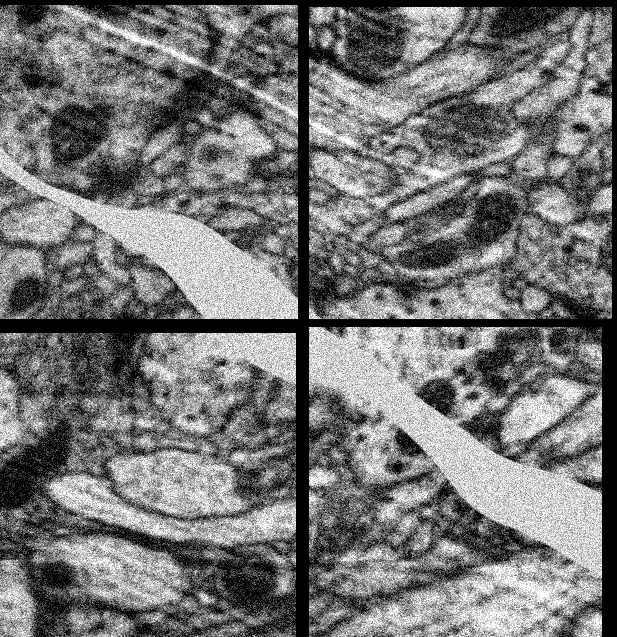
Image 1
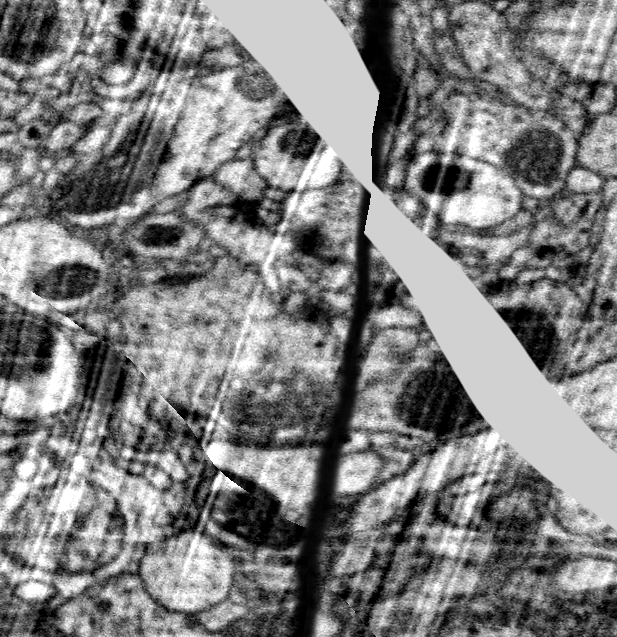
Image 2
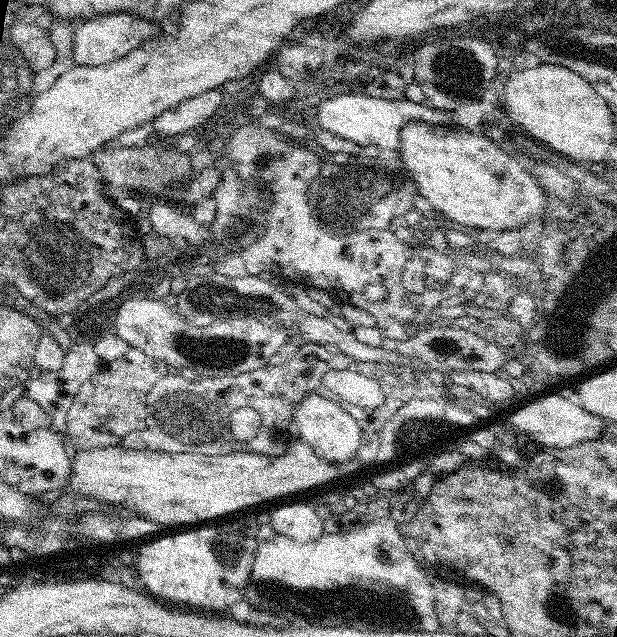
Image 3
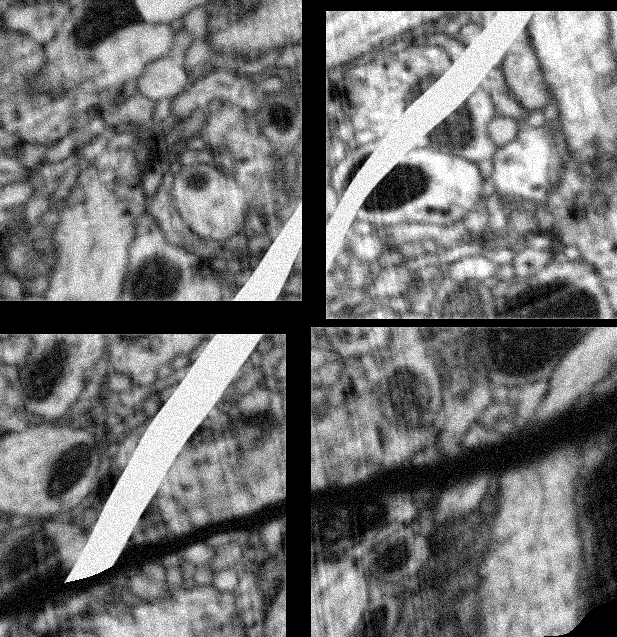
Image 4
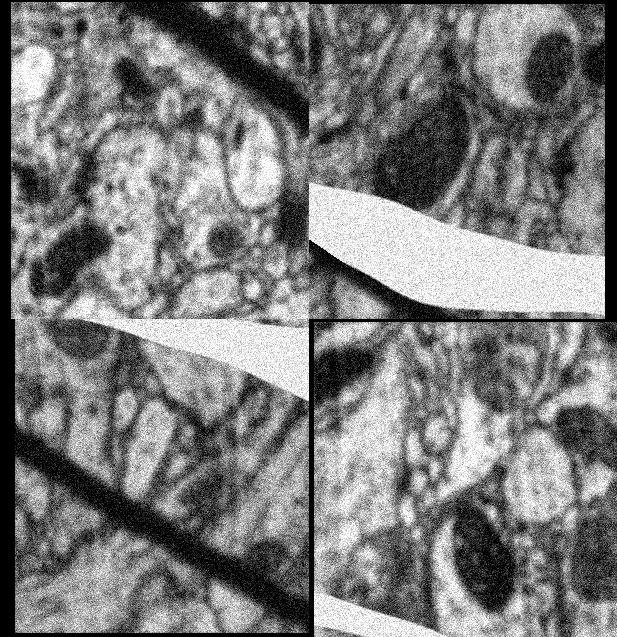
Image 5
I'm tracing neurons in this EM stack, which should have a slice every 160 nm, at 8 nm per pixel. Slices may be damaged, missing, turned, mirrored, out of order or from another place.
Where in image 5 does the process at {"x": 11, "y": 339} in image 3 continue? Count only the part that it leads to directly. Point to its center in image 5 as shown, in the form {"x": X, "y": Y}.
{"x": 207, "y": 294}

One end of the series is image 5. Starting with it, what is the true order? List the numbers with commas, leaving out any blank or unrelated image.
5, 2, 4, 3, 1

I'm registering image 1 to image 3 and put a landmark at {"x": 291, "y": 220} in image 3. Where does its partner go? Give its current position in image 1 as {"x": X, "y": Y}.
{"x": 390, "y": 354}

